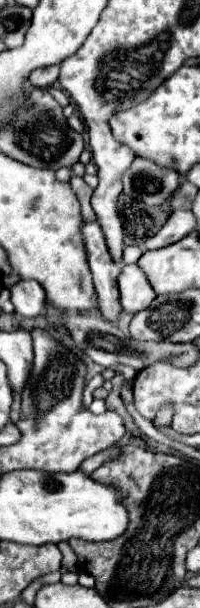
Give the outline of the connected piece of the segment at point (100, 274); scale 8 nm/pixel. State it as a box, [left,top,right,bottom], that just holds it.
[81,222,121,322]

